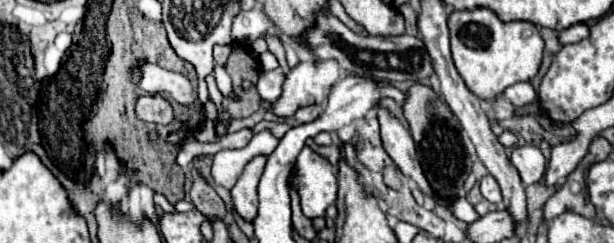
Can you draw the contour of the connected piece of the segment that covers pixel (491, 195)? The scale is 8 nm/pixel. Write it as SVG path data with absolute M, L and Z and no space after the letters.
M485 175L481 179L481 195L489 201L489 203L501 203L501 191L499 191L499 185L495 181L493 175Z

